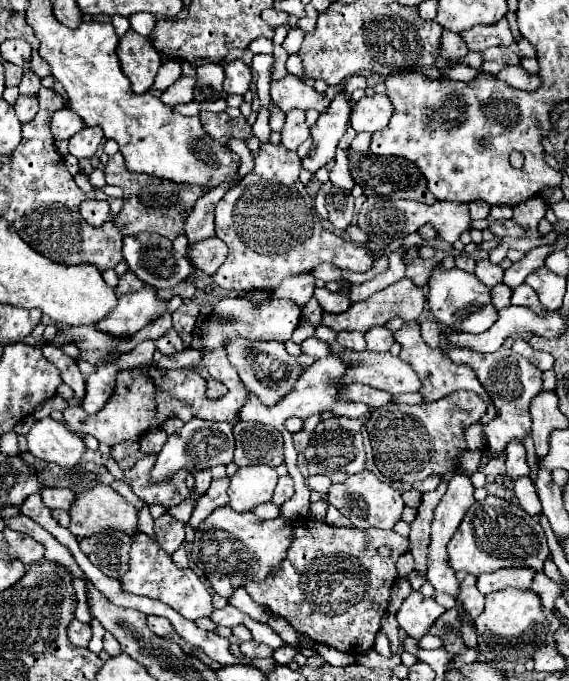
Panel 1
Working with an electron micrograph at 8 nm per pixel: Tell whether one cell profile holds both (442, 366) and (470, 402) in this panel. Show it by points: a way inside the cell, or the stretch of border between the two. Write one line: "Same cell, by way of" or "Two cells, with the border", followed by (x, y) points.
Two cells, with the border (423, 402), (437, 401), (461, 390), (473, 391), (487, 405), (486, 414), (482, 417), (481, 422)

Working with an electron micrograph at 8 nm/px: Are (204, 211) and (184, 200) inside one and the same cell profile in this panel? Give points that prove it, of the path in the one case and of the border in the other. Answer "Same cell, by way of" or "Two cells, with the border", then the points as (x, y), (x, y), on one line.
Two cells, with the border (185, 233), (186, 219), (192, 212), (192, 209), (194, 209), (196, 201), (199, 201), (202, 195), (211, 191), (211, 188)

